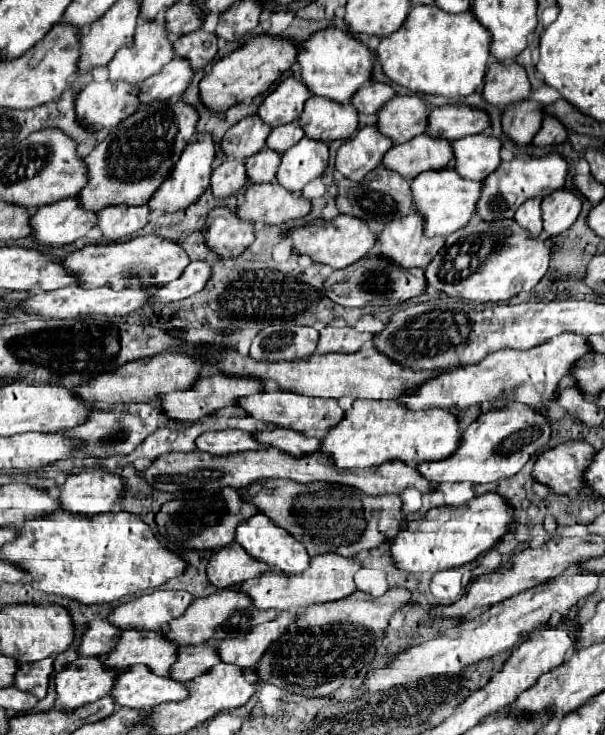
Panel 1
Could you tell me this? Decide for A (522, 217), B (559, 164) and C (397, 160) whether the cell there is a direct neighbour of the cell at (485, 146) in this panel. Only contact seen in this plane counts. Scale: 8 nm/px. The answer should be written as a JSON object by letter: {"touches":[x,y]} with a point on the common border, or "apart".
{"A":"apart","B":{"touches":[493,170]},"C":{"touches":[453,154]}}

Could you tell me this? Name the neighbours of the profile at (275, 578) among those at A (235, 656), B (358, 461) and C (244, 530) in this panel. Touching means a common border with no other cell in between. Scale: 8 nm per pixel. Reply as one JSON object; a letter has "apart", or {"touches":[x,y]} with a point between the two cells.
{"A":{"touches":[289,609]},"B":"apart","C":{"touches":[296,573]}}

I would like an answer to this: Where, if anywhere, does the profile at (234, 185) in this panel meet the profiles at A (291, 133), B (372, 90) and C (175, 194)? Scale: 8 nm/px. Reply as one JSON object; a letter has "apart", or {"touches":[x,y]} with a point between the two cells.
{"A":"apart","B":"apart","C":{"touches":[209,178]}}

